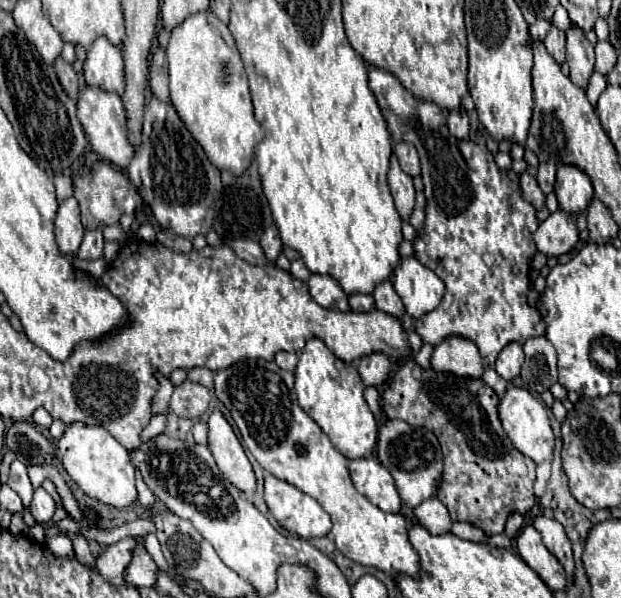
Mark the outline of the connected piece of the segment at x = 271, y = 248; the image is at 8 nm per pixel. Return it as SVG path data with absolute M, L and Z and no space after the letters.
M270 226L270 228L262 234L260 244L262 244L262 248L264 248L264 252L266 252L266 256L268 256L270 260L276 260L276 258L282 254L282 248L284 248L282 238L280 238L276 226Z

